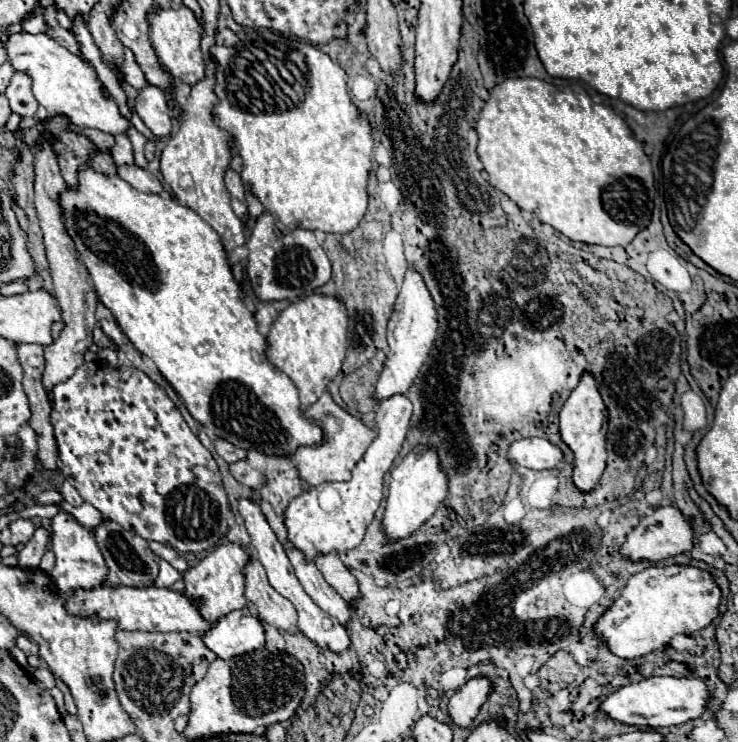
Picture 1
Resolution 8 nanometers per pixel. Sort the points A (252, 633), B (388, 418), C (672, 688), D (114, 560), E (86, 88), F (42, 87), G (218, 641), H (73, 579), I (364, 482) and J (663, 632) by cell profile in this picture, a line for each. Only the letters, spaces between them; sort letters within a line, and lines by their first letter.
A G
B I
C
D
E F
H
J

